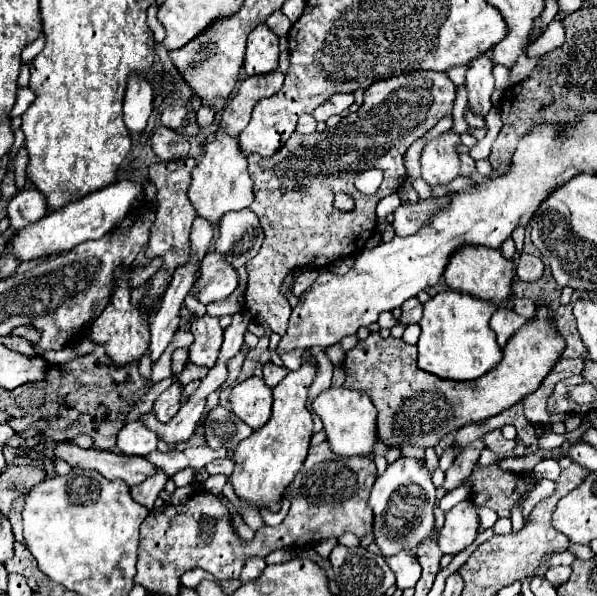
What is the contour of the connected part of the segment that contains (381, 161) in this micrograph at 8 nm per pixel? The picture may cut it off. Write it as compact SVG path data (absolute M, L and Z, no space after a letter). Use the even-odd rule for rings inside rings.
M409 72L401 74L389 80L381 80L377 84L371 84L365 90L365 98L361 108L355 114L345 116L337 128L327 130L327 136L323 140L323 146L313 148L313 150L299 150L299 152L289 152L285 146L271 158L261 158L261 156L249 156L247 158L247 168L249 176L253 180L253 190L255 198L261 194L261 204L265 202L265 210L259 210L259 222L265 232L263 246L255 258L245 264L247 274L249 274L249 284L247 284L247 294L245 294L245 310L247 314L259 322L283 336L287 332L287 322L291 316L291 306L289 302L281 296L279 288L283 278L293 272L295 268L325 268L331 262L343 258L343 256L353 256L359 254L367 240L373 234L375 228L375 206L381 198L387 194L393 194L399 190L399 186L405 182L405 166L403 166L403 156L407 148L421 136L425 136L431 126L435 126L443 116L451 116L453 112L453 100L455 100L455 84L449 80L449 76L443 72ZM371 166L377 166L385 172L385 180L379 186L379 190L373 196L361 194L353 186L353 176L359 170L367 170ZM335 192L345 192L357 200L357 210L353 212L339 212L333 208L333 196Z

